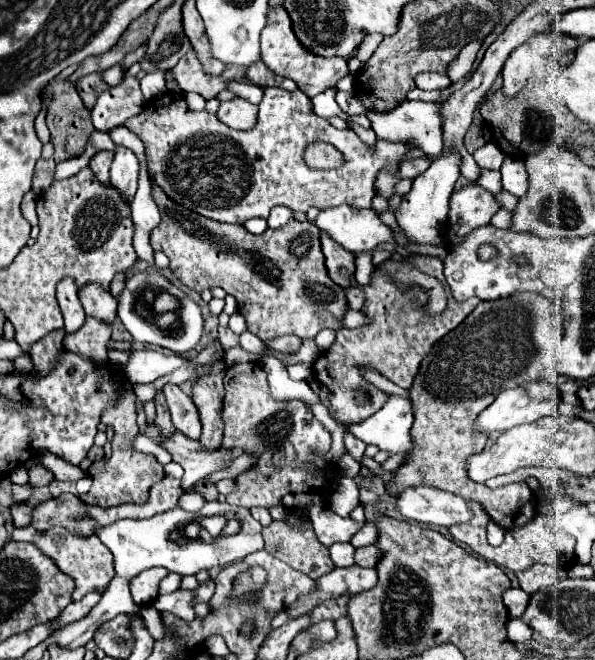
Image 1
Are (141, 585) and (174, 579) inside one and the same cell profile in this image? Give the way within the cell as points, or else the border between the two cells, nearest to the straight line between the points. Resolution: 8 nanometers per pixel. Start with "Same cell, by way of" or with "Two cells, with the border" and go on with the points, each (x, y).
Two cells, with the border (159, 595), (159, 583), (169, 573)

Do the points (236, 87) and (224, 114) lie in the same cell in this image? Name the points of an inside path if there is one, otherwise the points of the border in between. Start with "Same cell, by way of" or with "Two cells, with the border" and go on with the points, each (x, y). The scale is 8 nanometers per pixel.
Two cells, with the border (235, 97), (245, 98), (246, 100), (248, 100), (248, 102), (258, 105)

